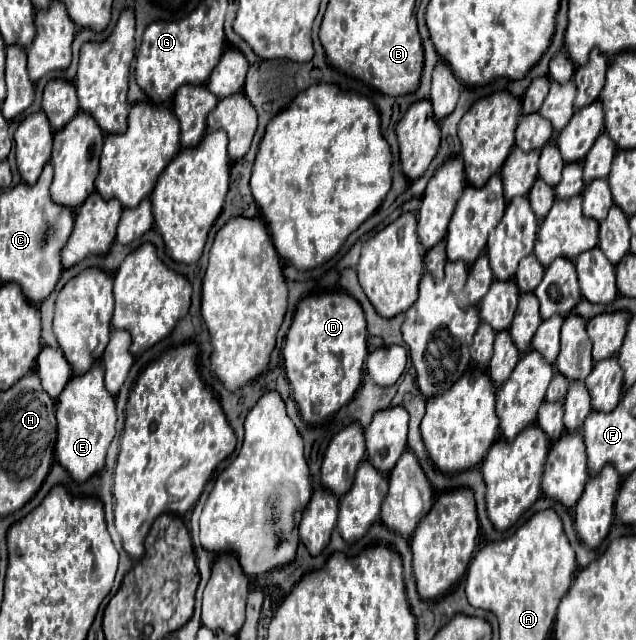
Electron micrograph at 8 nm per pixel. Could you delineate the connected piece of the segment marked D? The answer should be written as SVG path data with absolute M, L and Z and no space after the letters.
M345 292L307 296L299 302L283 358L293 398L307 424L319 424L347 406L361 386L367 360L367 324L361 304Z

